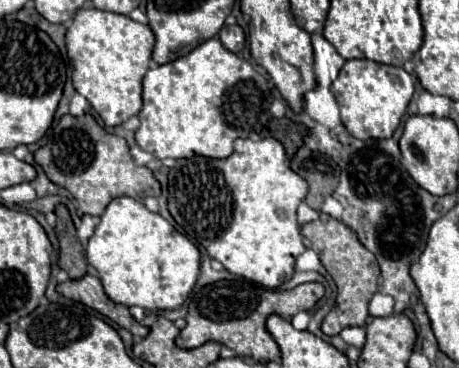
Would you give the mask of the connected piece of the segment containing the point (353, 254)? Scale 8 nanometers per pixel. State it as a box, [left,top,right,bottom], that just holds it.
[302,214,380,336]

